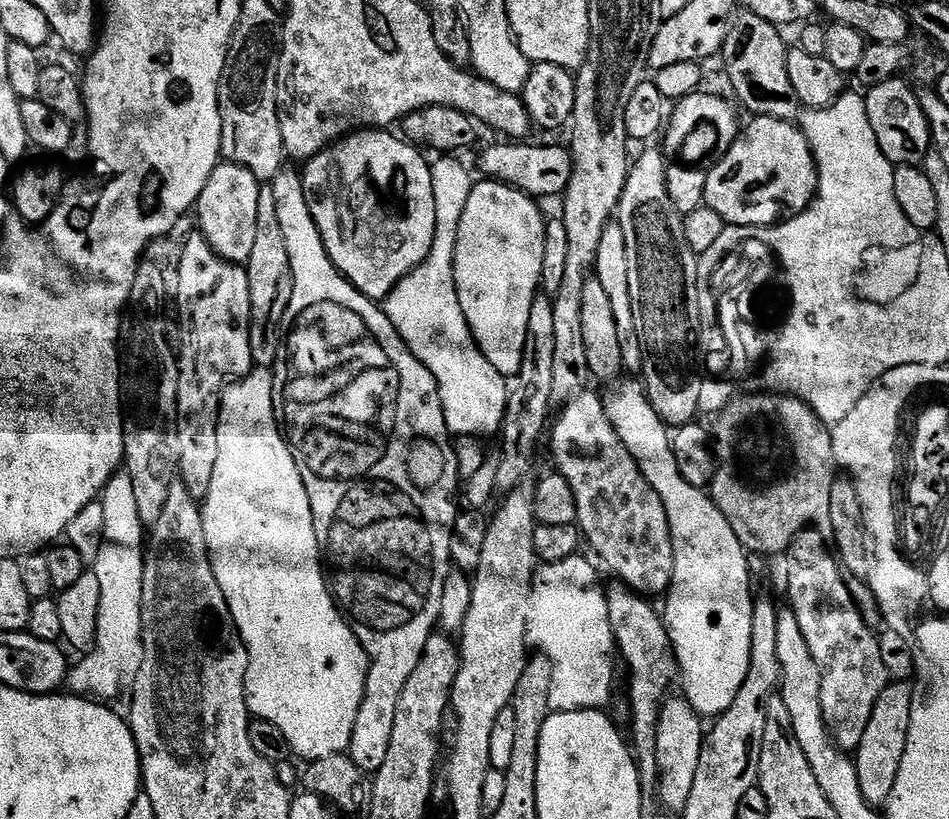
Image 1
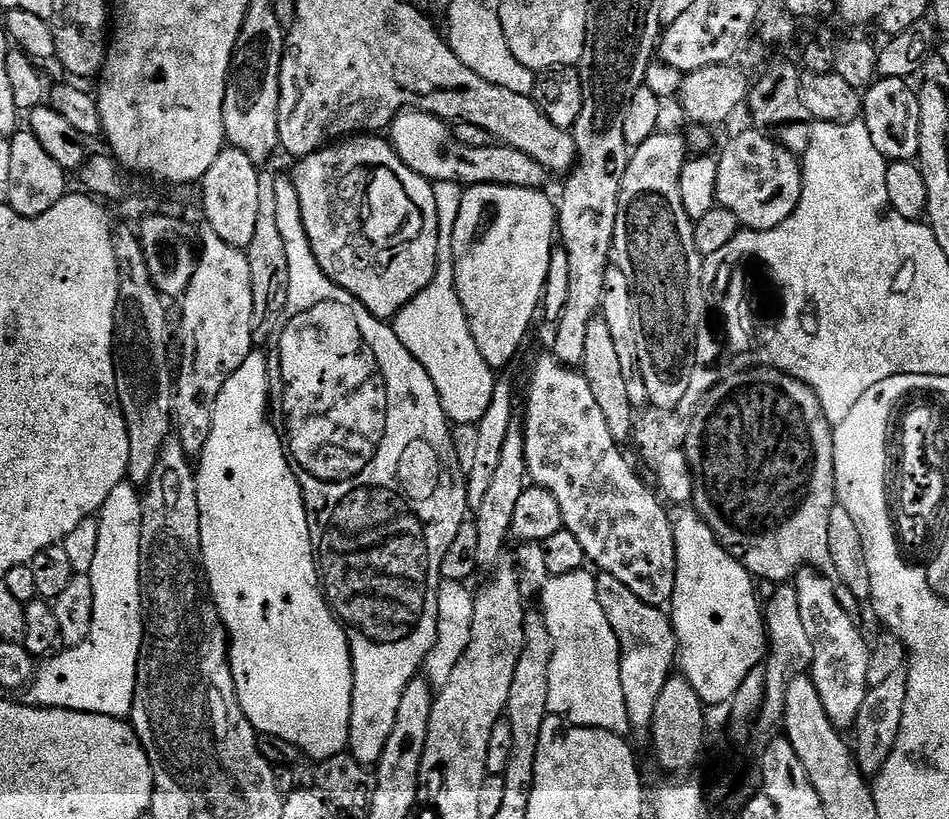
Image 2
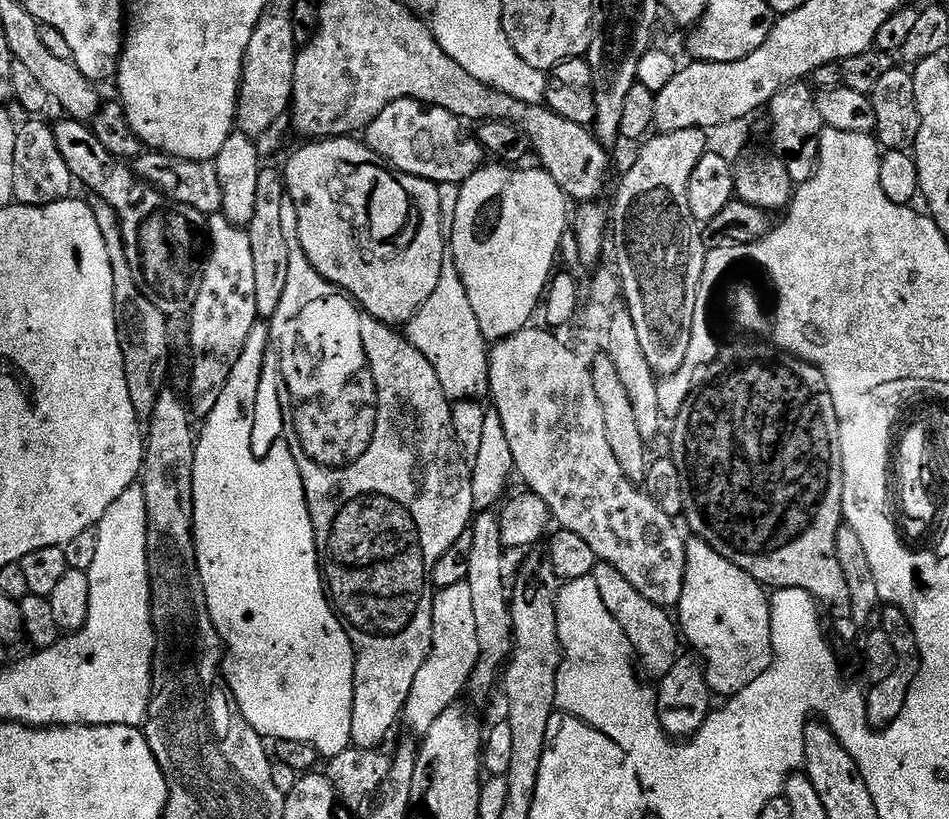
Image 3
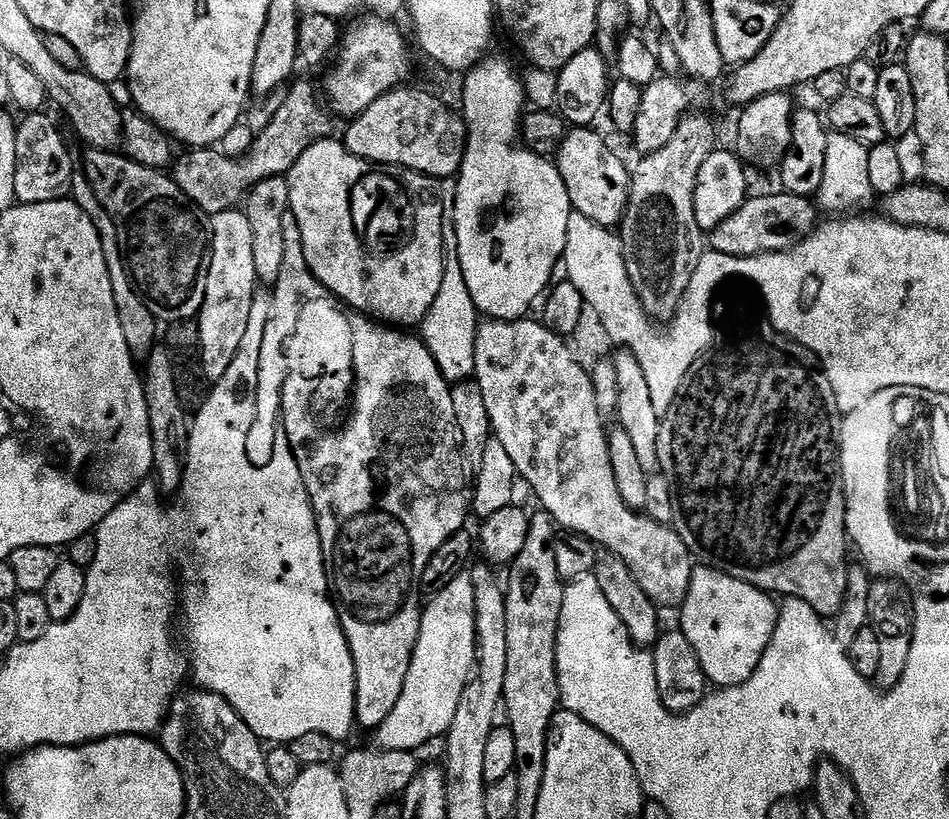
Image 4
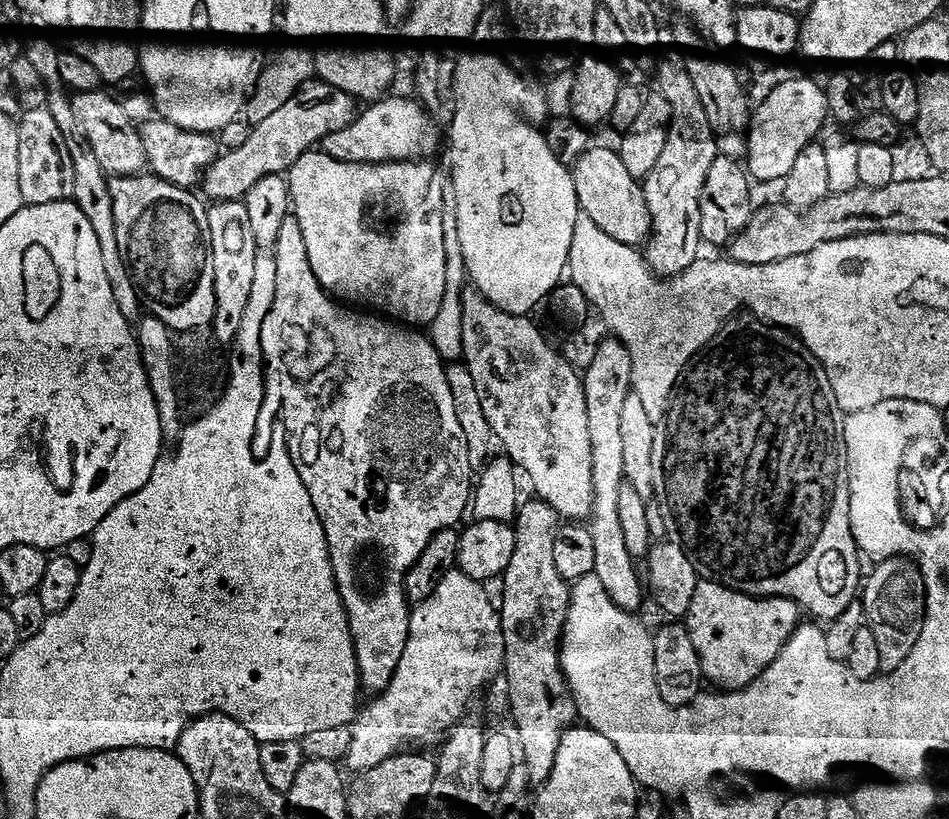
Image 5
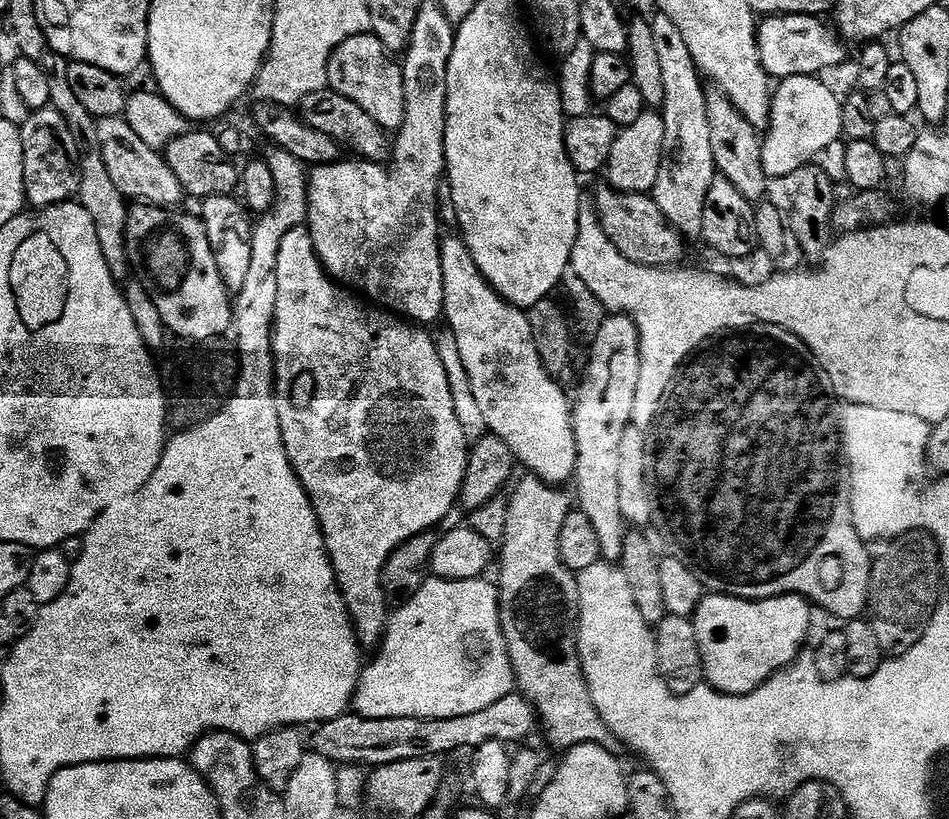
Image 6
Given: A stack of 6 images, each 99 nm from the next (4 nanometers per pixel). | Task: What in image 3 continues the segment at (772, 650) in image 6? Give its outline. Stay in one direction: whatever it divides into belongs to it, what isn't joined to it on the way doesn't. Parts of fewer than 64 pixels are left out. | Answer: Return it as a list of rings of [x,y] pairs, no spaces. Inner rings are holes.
[[[692,538],[684,545],[686,570],[678,605],[678,628],[683,639],[697,648],[699,659],[706,665],[709,689],[720,698],[736,696],[754,678],[762,675],[772,661],[772,635],[770,634],[770,596],[762,585],[746,574],[734,562],[722,558],[705,540]]]

